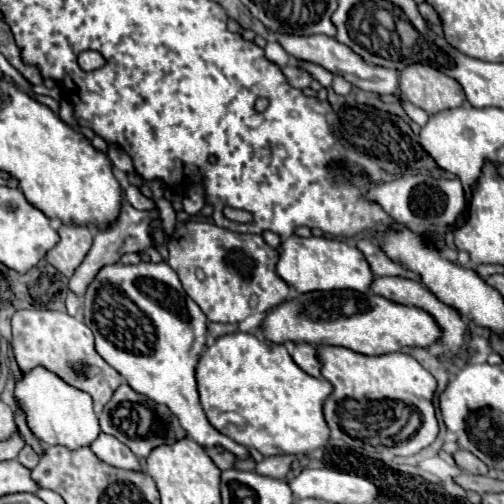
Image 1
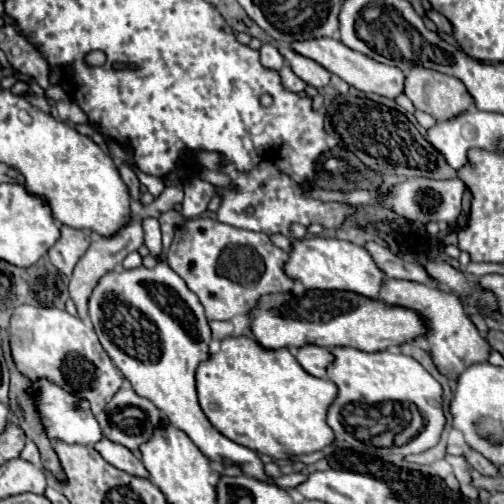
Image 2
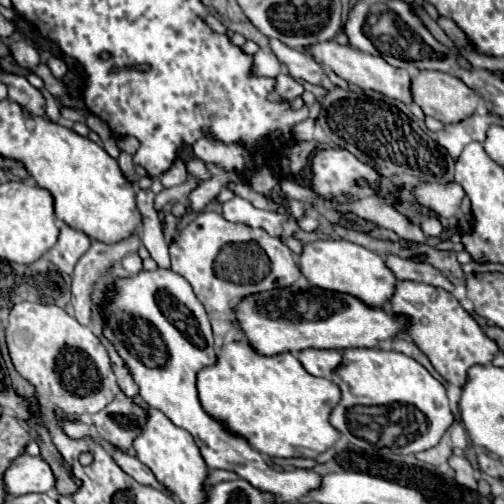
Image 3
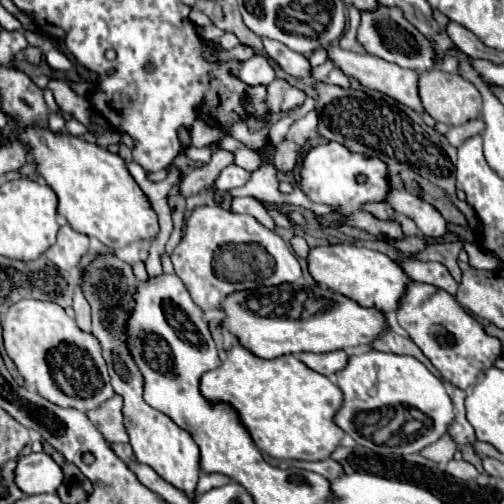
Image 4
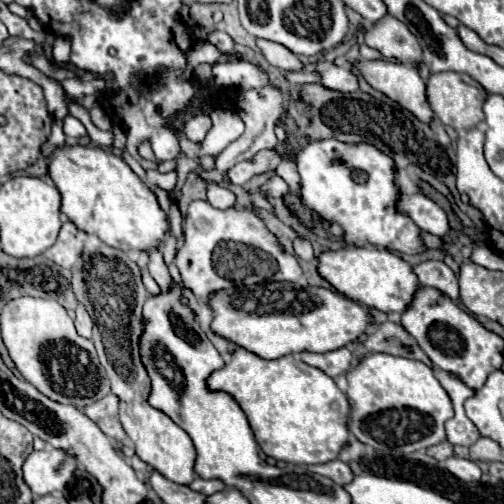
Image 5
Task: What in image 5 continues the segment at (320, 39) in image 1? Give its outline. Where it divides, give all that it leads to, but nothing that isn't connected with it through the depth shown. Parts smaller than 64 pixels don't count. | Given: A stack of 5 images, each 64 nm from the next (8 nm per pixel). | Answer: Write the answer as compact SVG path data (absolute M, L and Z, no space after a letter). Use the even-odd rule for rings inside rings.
M372 60L360 62L358 70L372 88L386 94L390 100L412 112L420 122L430 126L434 112L426 98L426 82L416 68L388 60Z

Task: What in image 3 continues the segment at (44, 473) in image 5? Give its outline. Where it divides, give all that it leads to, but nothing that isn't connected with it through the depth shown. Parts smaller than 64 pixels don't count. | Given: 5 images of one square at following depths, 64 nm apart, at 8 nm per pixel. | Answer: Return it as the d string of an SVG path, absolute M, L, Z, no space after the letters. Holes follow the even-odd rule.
M22 454L6 470L4 480L8 484L8 494L22 496L30 492L50 492L56 486L54 472L42 456Z

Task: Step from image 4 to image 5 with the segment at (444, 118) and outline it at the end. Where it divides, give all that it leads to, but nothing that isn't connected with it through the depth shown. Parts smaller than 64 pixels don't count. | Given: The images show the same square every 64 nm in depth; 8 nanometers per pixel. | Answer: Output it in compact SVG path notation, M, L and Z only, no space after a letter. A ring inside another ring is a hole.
M458 72L432 74L426 82L426 88L428 88L428 102L442 124L452 126L454 130L472 130L484 120L482 106L486 100L486 90L468 74L458 74Z

